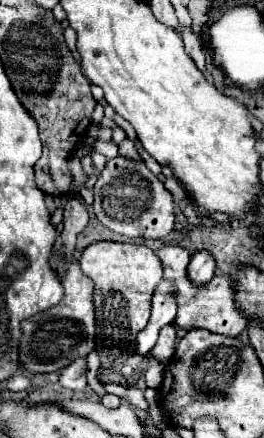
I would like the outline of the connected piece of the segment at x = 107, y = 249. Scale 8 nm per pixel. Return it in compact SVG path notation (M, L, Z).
M96 241L82 251L80 267L82 273L88 275L96 285L96 353L100 357L102 367L120 367L134 353L136 333L148 323L152 293L162 281L162 261L146 245Z

